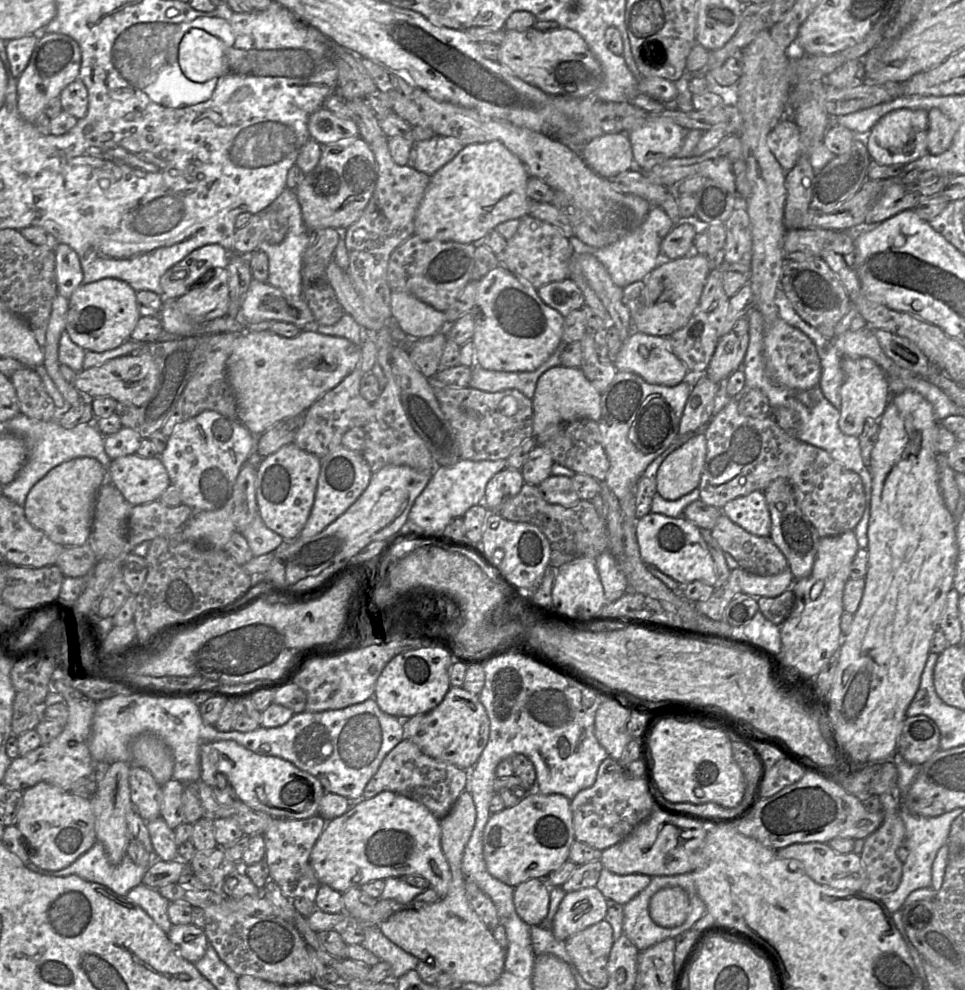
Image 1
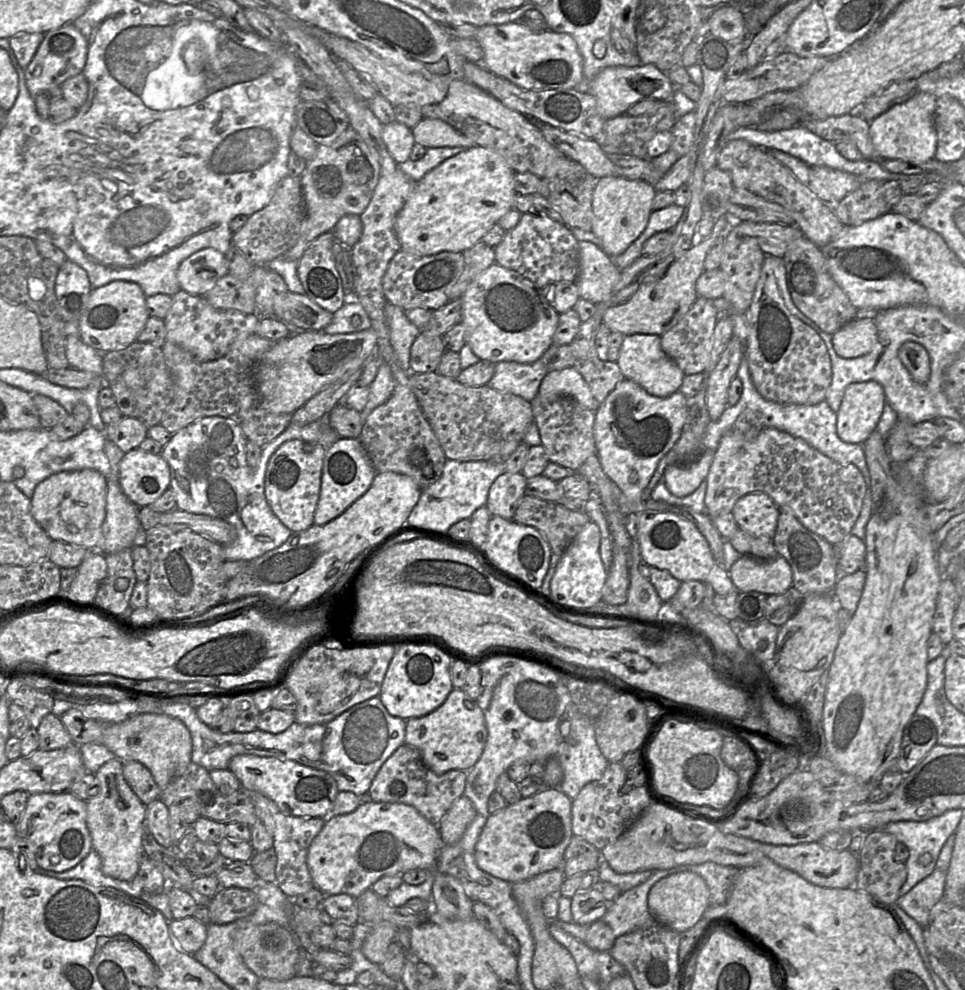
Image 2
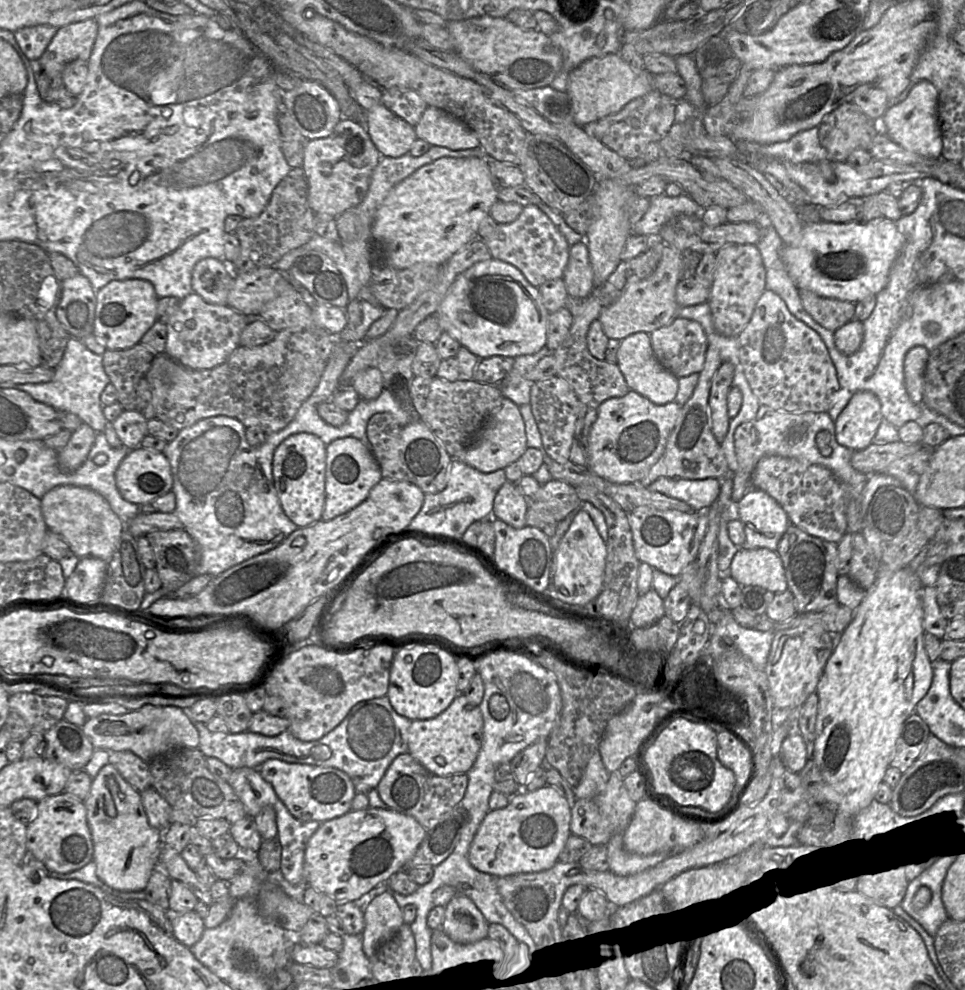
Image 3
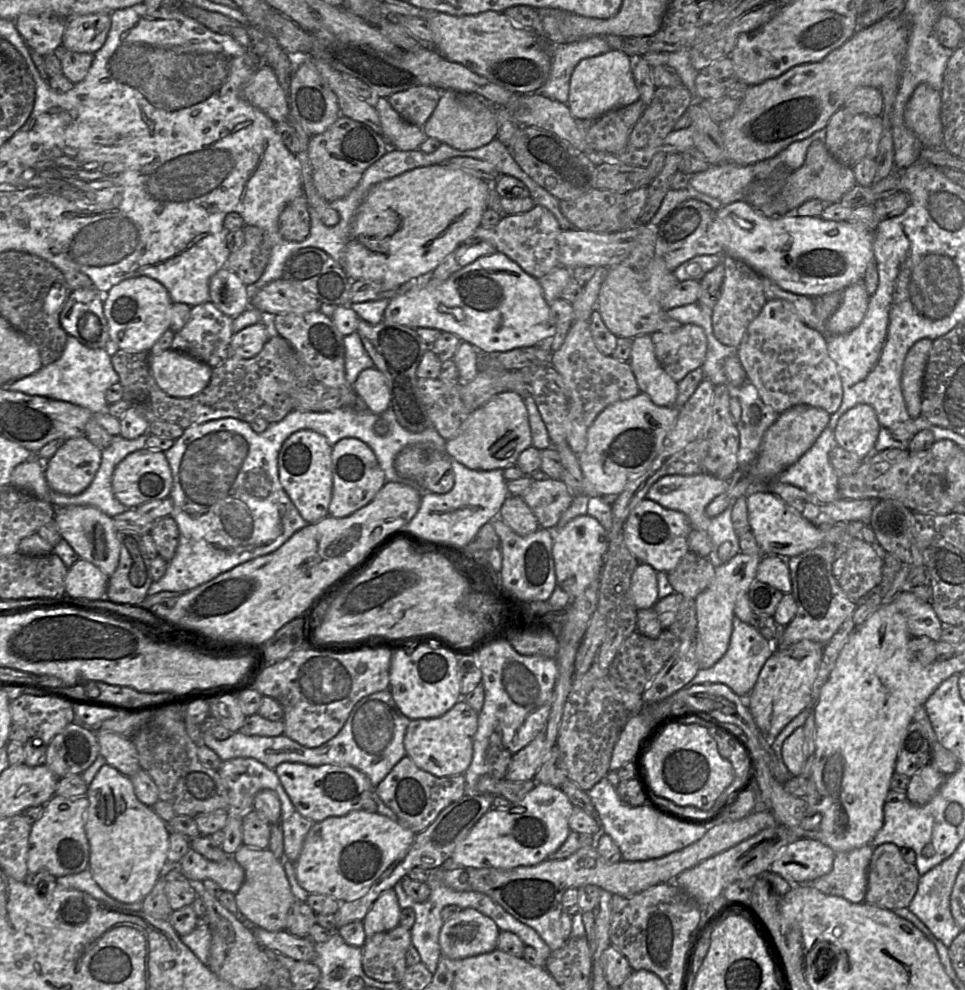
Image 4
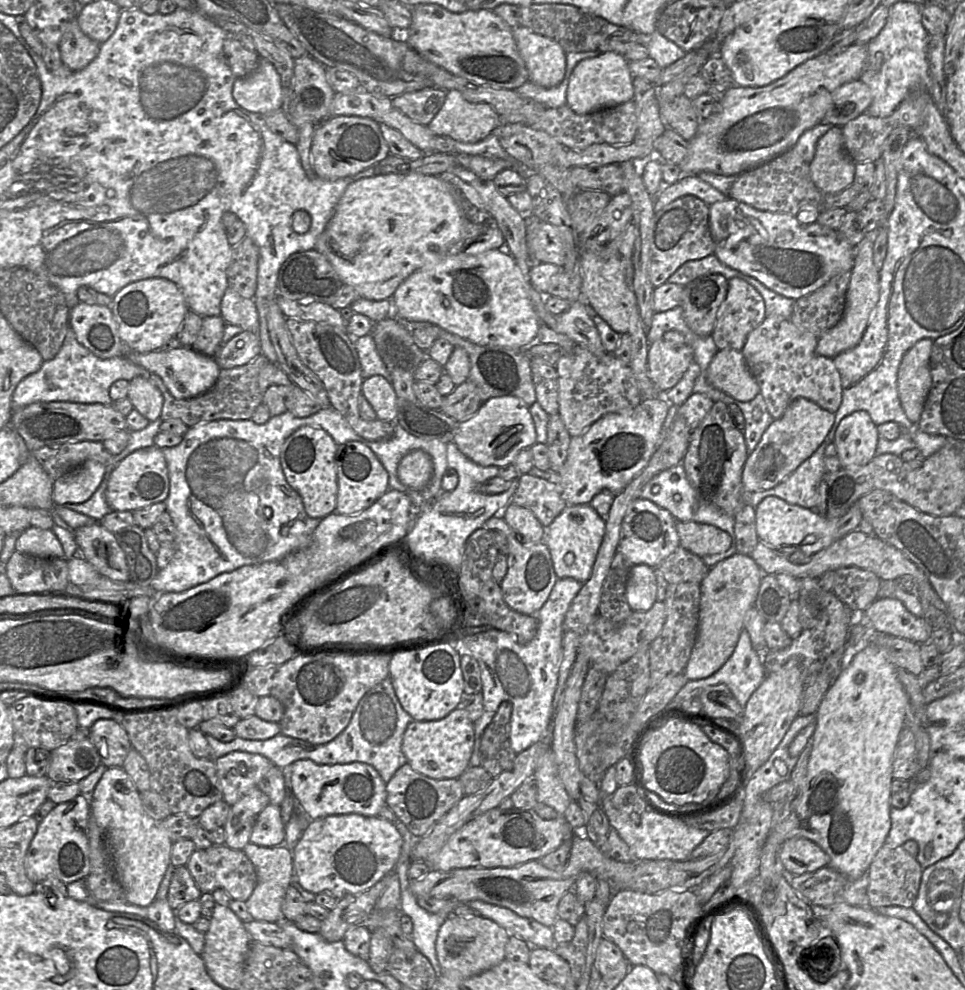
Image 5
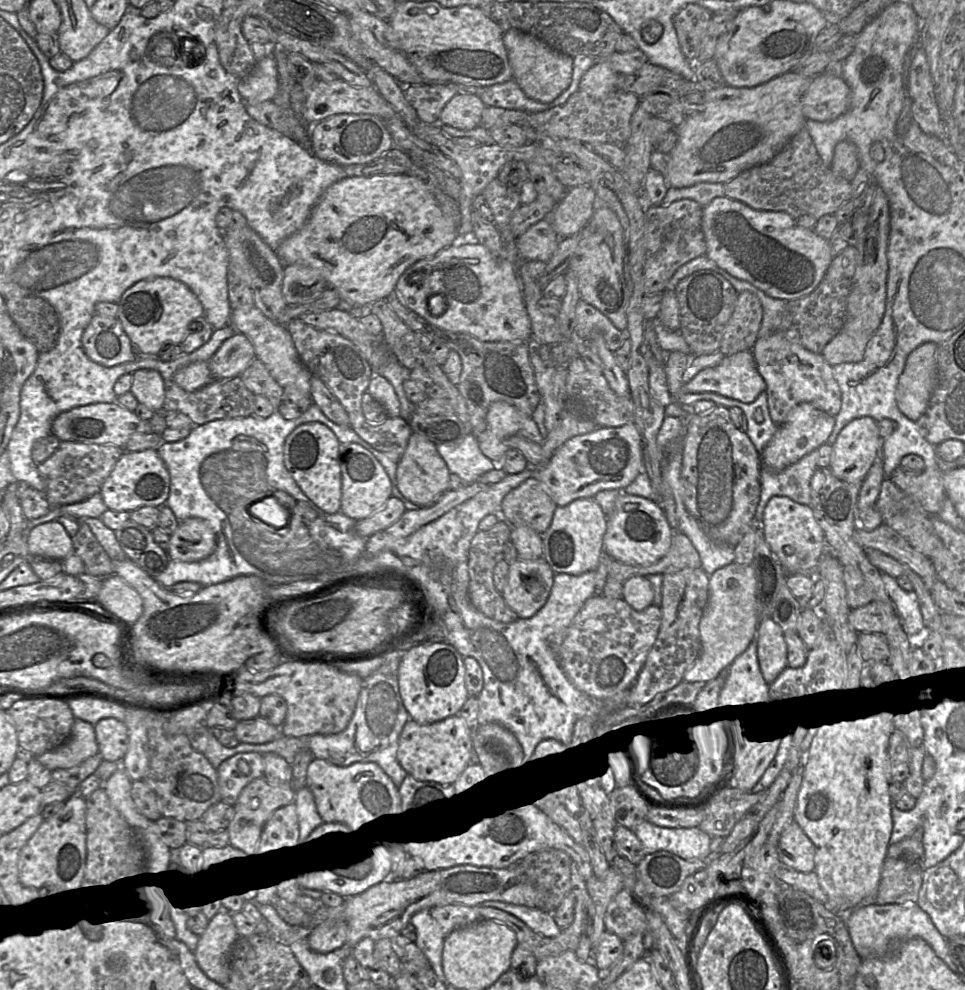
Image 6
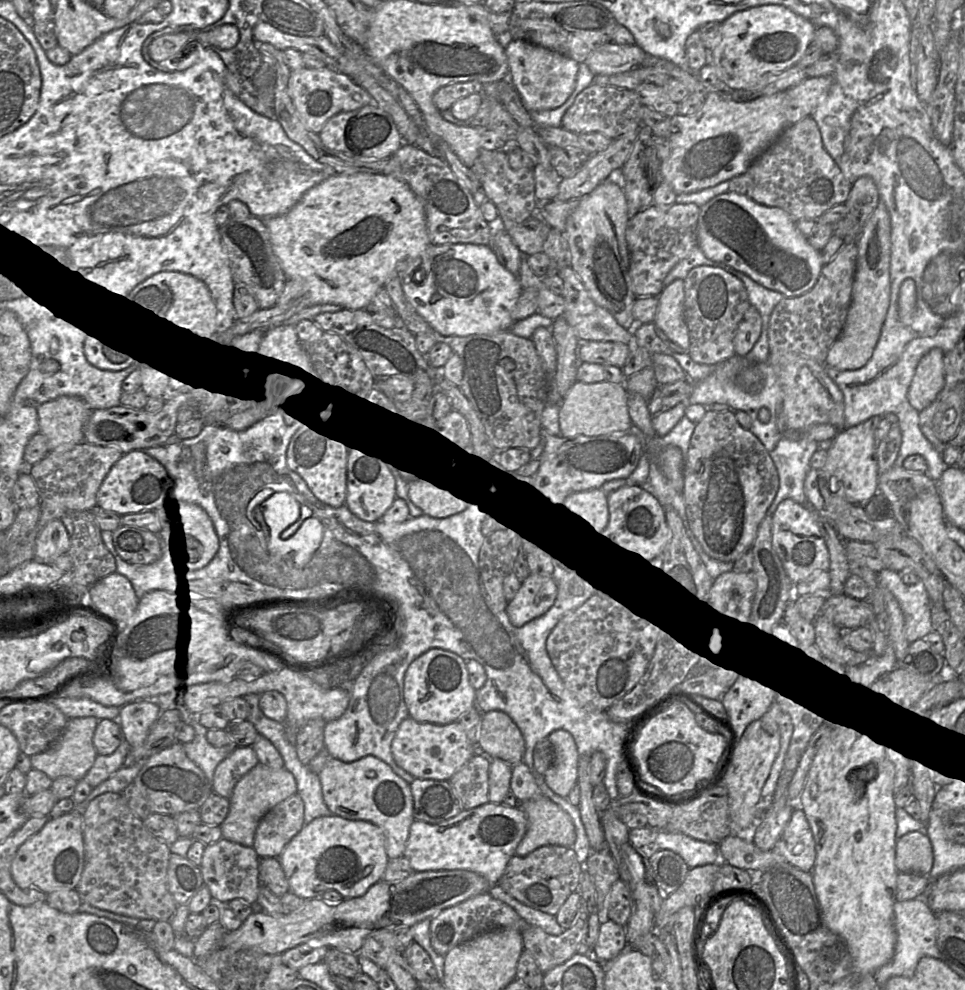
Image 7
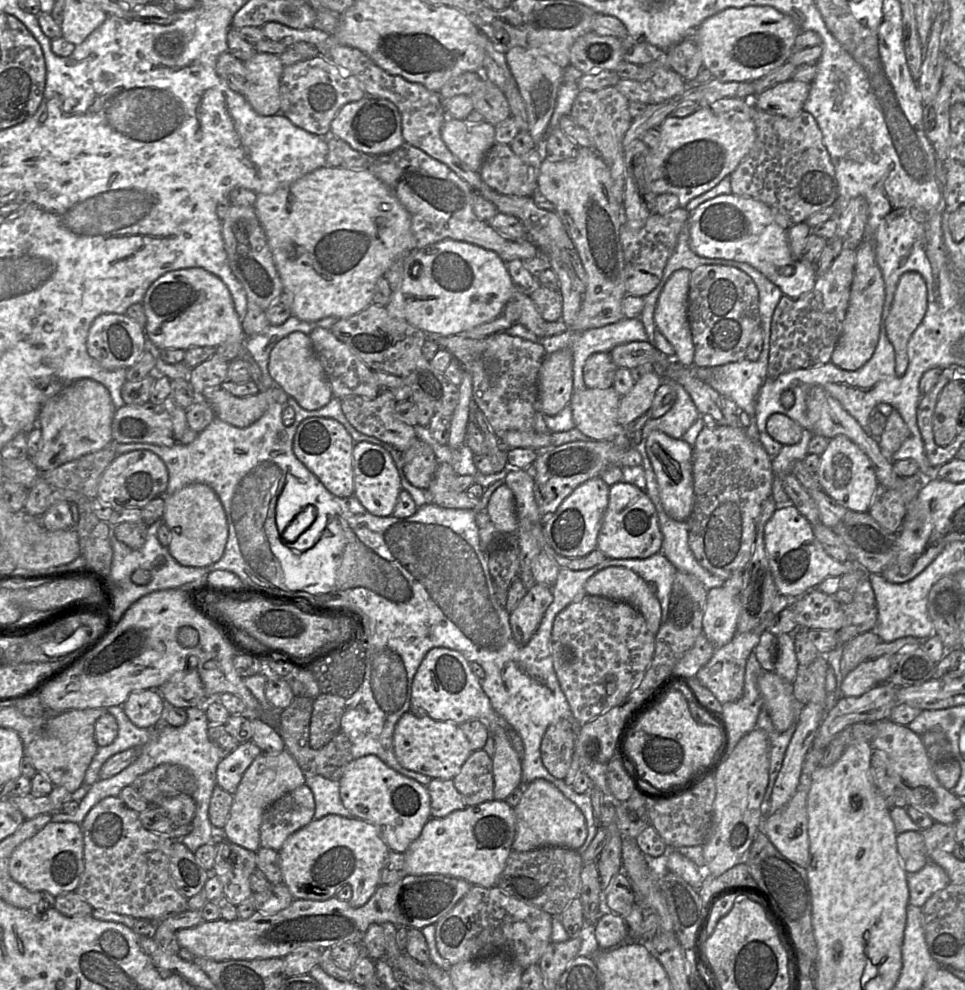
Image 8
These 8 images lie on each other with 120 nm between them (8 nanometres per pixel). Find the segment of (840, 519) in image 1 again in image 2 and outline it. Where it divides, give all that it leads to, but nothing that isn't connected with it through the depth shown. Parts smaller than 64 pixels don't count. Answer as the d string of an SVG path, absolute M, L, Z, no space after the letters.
M763 428L753 441L746 441L733 429L728 431L715 451L706 481L706 513L712 520L732 512L735 503L743 496L761 492L773 499L779 509L791 512L807 529L834 546L839 546L851 534L866 493L863 475L854 465L841 465L803 439L775 428Z

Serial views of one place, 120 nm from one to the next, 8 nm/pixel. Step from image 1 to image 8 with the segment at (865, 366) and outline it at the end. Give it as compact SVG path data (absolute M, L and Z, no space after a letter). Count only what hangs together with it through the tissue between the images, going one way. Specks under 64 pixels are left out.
M838 435L829 440L825 451L820 455L817 470L821 489L832 499L844 505L849 511L867 513L877 493L879 483L872 462L864 451L844 435Z

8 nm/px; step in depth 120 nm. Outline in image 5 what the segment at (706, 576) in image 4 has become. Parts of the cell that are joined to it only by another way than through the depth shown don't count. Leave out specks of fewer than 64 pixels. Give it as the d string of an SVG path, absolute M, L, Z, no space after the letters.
M681 545L654 569L661 572L669 584L701 583L710 570L701 557Z

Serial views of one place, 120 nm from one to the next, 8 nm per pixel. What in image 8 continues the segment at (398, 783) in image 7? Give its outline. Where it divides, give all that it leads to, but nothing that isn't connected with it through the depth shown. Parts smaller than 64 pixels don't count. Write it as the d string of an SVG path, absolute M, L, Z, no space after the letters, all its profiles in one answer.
M376 755L349 762L338 782L343 806L352 817L377 827L390 851L404 853L431 818L427 788L391 769Z

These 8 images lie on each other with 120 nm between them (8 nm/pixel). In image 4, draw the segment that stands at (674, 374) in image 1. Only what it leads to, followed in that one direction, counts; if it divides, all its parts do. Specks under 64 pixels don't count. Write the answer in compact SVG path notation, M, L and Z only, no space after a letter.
M643 334L632 339L628 363L640 393L646 394L658 406L675 406L678 383L666 373L657 360L651 335Z

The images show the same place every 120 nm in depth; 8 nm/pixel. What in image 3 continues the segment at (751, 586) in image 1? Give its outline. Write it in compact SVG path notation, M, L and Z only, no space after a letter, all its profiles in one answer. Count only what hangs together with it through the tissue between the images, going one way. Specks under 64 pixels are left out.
M740 547L732 559L729 575L743 586L760 586L782 593L788 589L783 562L776 551L768 548Z

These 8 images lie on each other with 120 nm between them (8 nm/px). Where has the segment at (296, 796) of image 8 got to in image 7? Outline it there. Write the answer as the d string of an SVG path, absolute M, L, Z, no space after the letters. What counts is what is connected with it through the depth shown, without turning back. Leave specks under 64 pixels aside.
M294 794L275 805L260 820L253 849L260 858L278 858L288 842L304 826L304 804Z

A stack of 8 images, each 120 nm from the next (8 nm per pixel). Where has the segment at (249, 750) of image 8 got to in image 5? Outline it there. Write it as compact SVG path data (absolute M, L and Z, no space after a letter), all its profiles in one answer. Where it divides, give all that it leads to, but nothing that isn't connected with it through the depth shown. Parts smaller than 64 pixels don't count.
M233 751L216 759L215 765L223 800L231 806L256 787L273 764L260 754Z

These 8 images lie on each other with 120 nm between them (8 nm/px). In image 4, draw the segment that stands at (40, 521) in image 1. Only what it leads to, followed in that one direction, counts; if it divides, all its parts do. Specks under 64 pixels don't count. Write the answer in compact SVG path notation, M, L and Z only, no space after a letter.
M79 505L55 507L54 515L62 539L69 543L79 556L79 559L91 562L108 577L116 570L120 556L118 531L112 518L96 507Z

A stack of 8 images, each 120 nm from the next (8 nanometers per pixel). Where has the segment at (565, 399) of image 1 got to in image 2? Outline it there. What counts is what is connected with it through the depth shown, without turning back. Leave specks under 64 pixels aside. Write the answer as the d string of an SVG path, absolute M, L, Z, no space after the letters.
M569 367L549 371L541 381L538 394L543 401L554 401L561 396L569 396L594 412L600 406L582 375Z

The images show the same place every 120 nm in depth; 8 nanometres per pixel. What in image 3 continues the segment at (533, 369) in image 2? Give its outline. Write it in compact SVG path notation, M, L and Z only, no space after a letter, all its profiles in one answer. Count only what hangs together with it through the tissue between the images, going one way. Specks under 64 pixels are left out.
M545 345L534 354L514 357L514 363L508 374L498 383L502 395L516 405L521 406L530 401L530 390L534 382L525 378L525 374L550 350Z

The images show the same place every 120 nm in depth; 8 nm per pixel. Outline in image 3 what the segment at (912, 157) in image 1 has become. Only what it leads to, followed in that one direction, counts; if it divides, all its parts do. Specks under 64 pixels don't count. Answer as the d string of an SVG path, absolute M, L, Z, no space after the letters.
M927 81L918 82L902 102L891 104L879 119L880 130L886 134L893 142L904 149L917 153L926 158L938 159L942 154L942 136L937 117L939 91L935 86Z

